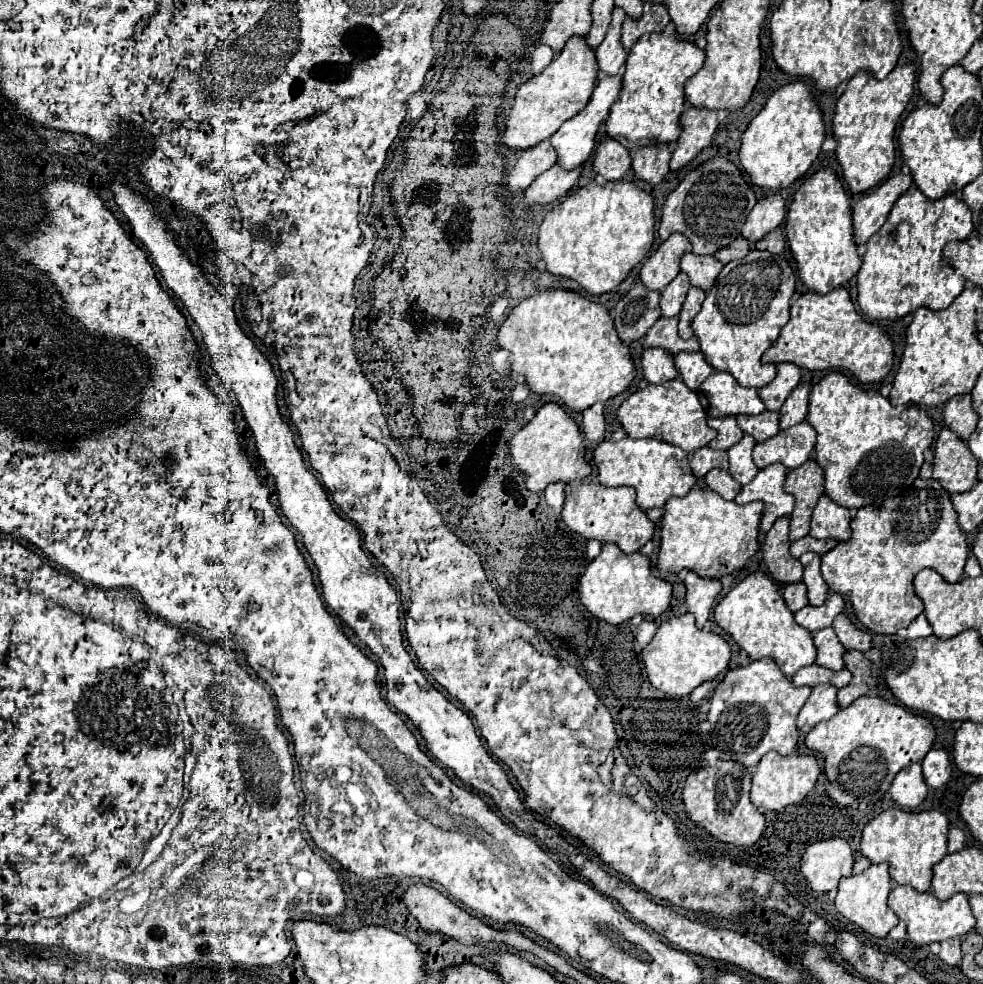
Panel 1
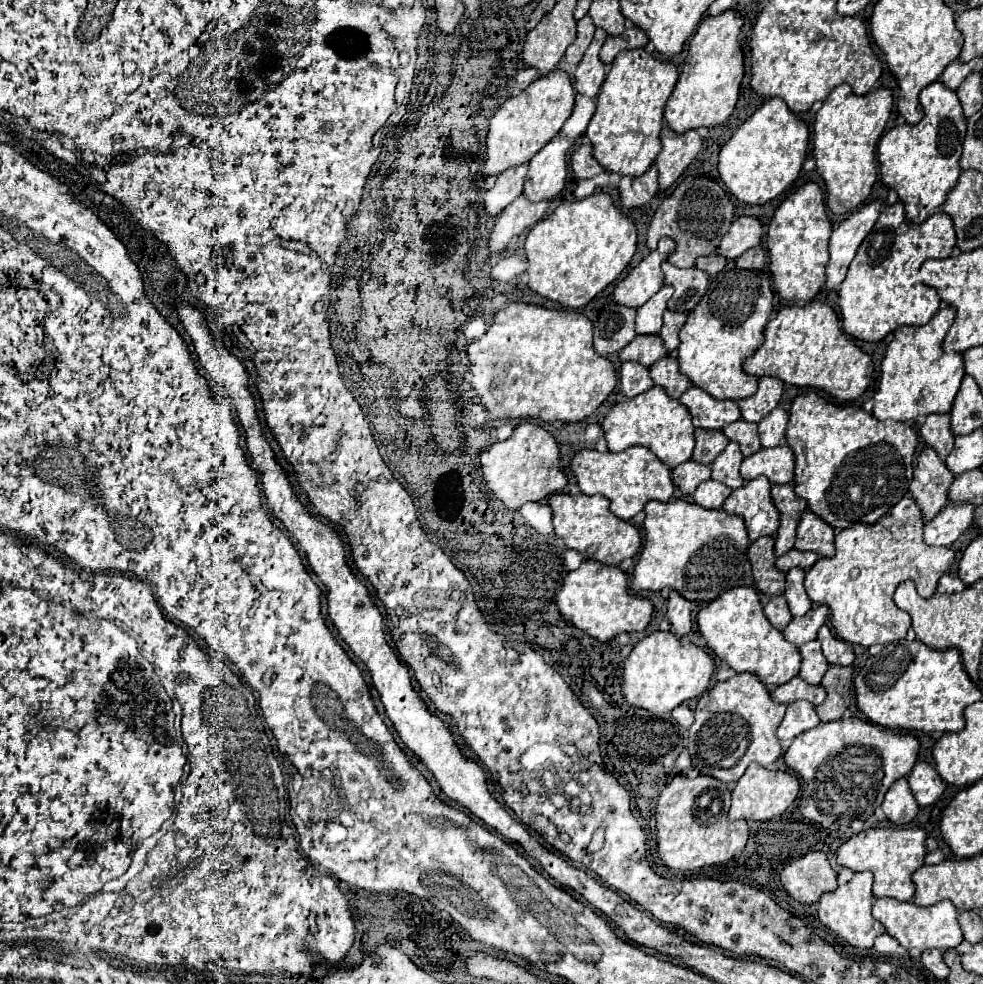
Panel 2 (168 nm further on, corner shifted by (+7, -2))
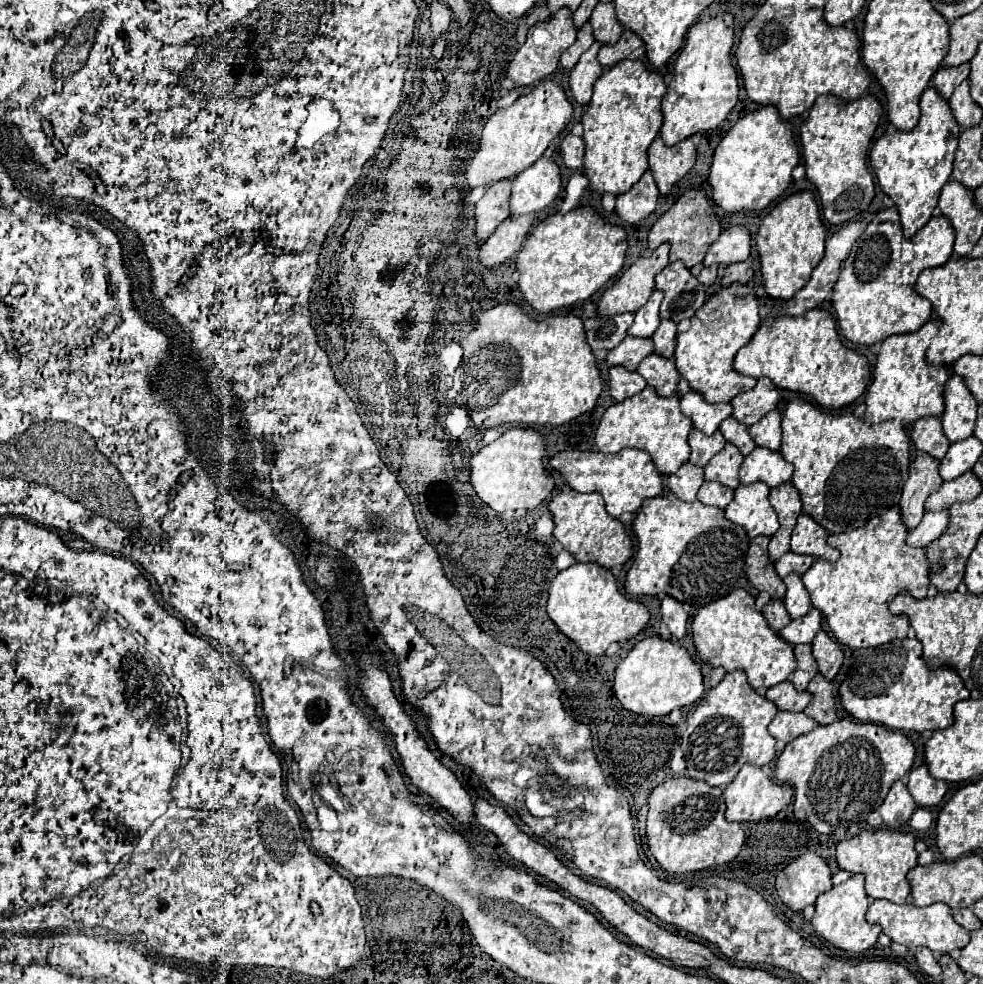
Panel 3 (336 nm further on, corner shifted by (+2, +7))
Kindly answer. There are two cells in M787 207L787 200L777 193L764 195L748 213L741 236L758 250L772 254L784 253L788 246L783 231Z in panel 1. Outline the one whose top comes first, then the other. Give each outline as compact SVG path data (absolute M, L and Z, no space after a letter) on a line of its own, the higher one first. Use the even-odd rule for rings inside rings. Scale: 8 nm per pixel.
M777 193L772 196L764 195L757 200L754 208L748 213L744 227L741 229L741 236L754 245L760 238L768 235L771 230L783 227L787 207L787 200Z
M783 227L771 230L768 232L768 235L764 236L764 238L760 238L753 246L761 251L770 251L772 254L784 253L788 245Z

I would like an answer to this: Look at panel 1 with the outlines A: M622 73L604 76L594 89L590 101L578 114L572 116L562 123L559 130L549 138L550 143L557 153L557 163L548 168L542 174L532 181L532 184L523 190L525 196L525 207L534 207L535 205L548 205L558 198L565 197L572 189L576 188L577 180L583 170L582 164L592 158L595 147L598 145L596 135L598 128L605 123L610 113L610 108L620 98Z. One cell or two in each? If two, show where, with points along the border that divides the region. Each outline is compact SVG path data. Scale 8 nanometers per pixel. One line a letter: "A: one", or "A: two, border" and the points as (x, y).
A: two, border (556, 164), (566, 169), (581, 165)

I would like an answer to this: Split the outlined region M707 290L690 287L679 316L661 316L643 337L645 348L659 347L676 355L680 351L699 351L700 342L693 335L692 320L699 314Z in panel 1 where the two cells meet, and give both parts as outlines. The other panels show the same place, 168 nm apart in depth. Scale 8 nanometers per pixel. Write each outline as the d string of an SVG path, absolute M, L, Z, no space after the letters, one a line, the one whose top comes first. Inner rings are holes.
M692 286L688 289L688 295L685 297L677 324L677 335L680 335L683 340L692 338L692 320L699 314L702 304L704 303L706 292L707 290L700 287Z
M661 316L643 337L644 347L664 348L672 355L676 355L680 351L699 351L700 342L695 335L688 340L683 340L680 335L677 335L678 321L679 316Z

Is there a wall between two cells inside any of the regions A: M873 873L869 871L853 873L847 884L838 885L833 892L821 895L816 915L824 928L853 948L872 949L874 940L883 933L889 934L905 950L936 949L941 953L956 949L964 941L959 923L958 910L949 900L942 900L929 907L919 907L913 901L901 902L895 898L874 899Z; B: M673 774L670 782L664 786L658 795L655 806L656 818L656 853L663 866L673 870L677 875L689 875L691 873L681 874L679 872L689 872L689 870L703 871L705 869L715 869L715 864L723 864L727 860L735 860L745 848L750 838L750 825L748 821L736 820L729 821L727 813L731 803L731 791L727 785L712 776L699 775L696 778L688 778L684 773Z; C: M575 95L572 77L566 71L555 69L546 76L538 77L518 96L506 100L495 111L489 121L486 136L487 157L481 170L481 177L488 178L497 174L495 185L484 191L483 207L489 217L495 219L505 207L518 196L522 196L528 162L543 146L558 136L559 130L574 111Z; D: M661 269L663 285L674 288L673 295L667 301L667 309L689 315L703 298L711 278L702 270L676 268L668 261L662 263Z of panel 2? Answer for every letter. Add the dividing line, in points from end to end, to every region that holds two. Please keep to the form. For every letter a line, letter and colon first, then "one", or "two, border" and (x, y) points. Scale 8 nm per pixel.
A: two, border (874, 899), (871, 902), (871, 914), (886, 932)
B: one
C: two, border (527, 165), (524, 163), (515, 165), (497, 175)
D: one

